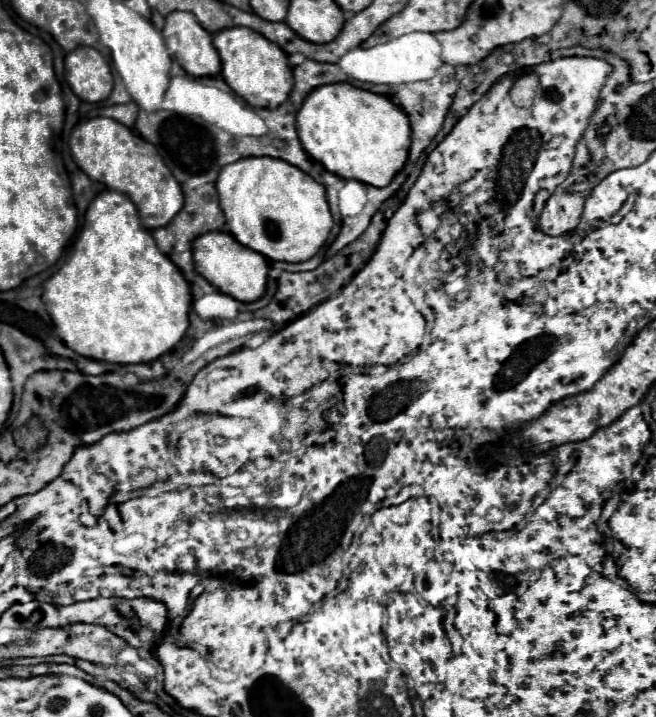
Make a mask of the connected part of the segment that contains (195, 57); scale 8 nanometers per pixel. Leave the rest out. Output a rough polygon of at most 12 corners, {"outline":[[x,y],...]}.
{"outline":[[170,12],[162,36],[190,76],[220,74],[212,34]]}

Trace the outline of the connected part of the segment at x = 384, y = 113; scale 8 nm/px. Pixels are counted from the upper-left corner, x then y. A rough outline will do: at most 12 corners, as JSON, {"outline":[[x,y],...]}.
{"outline":[[348,82],[314,88],[302,148],[328,172],[388,186],[410,122]]}

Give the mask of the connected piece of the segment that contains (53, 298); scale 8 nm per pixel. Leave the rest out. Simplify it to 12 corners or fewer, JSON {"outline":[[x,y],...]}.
{"outline":[[106,190],[42,300],[62,342],[152,362],[190,284]]}

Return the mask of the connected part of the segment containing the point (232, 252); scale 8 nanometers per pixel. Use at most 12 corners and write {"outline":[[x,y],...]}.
{"outline":[[234,236],[194,242],[196,270],[220,292],[254,302],[268,260]]}

